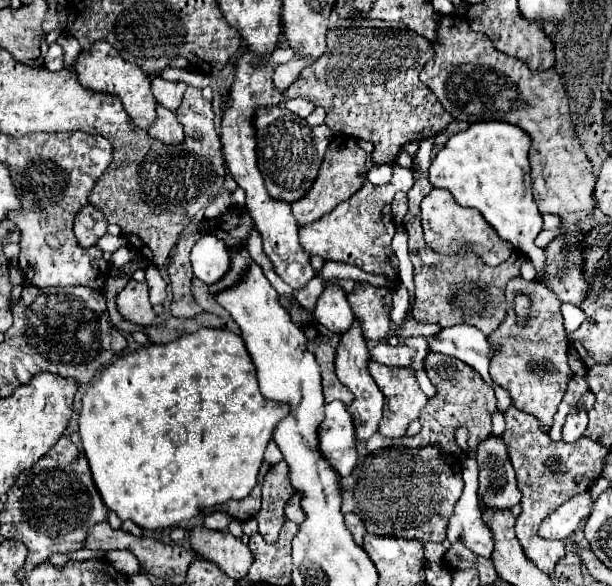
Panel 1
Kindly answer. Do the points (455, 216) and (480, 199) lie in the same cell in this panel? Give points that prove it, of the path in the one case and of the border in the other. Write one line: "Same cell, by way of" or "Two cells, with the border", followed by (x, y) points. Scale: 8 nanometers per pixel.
Two cells, with the border (451, 196), (455, 198), (455, 201), (461, 207), (465, 206), (469, 209), (478, 210), (478, 212), (482, 214), (484, 221)

